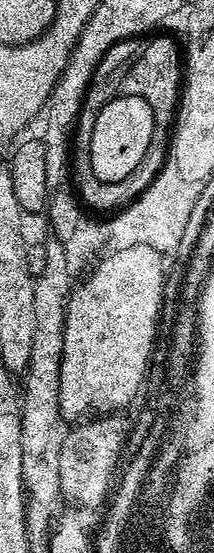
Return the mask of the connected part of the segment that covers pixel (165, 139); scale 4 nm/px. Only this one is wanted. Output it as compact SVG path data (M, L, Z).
M154 34L149 44L141 51L141 56L129 67L129 72L121 79L120 94L139 97L153 107L153 132L151 145L147 145L147 153L143 153L143 161L123 177L123 181L104 183L95 177L95 169L91 169L88 146L74 146L71 151L71 172L73 190L76 191L78 200L90 212L116 213L127 207L133 200L140 197L155 181L157 174L163 170L165 155L169 152L169 140L173 124L177 117L177 108L183 94L183 51L169 35Z

